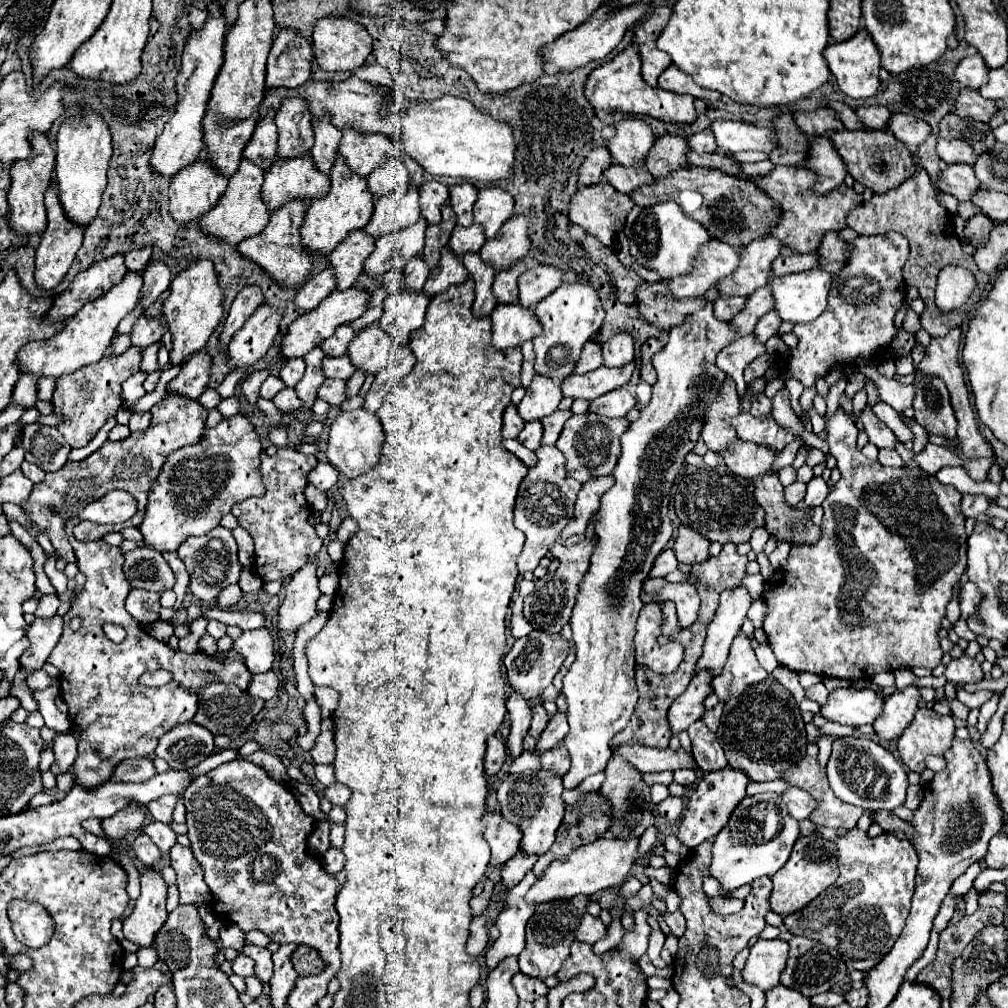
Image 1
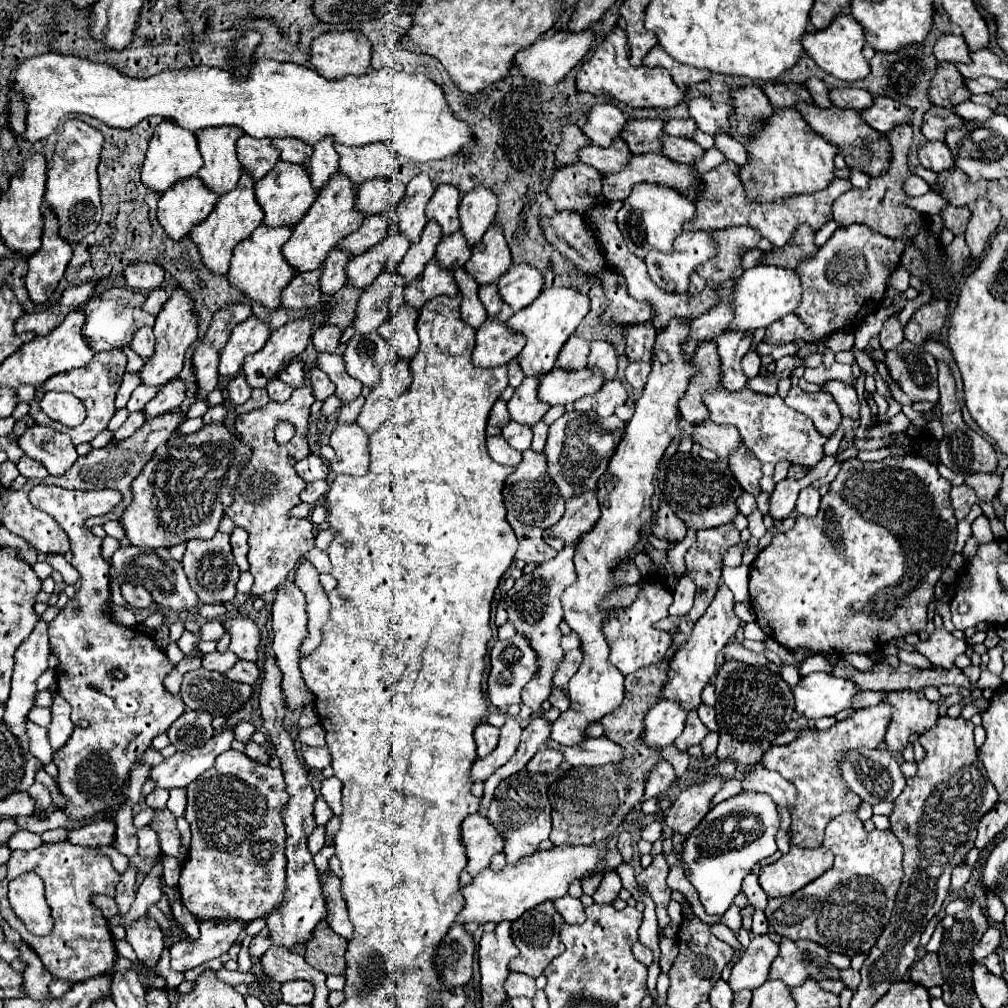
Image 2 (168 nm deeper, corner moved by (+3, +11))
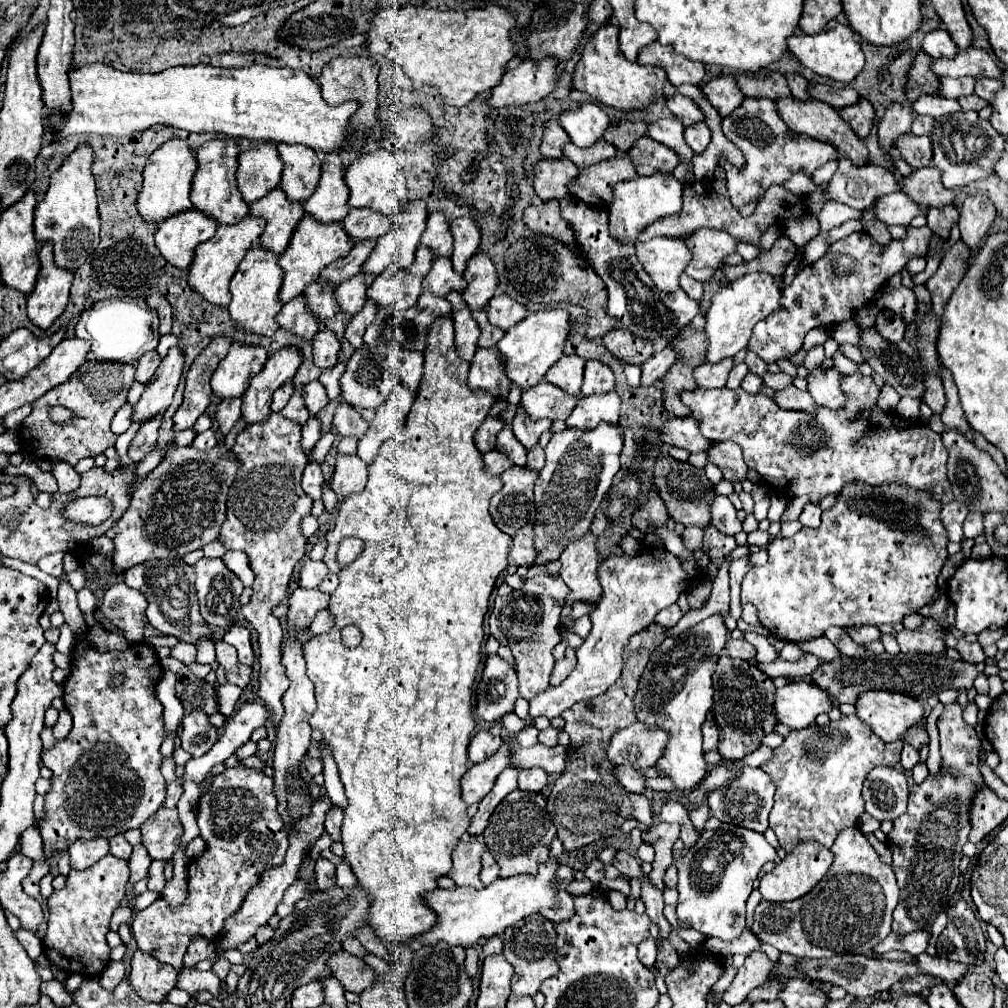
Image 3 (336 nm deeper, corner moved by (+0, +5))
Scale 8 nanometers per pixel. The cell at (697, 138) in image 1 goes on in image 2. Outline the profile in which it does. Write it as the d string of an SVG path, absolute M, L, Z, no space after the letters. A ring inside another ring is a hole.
M672 119L672 121L666 121L664 131L668 135L674 135L674 137L688 137L688 139L692 139L698 129L696 129L696 121L692 121L692 119Z

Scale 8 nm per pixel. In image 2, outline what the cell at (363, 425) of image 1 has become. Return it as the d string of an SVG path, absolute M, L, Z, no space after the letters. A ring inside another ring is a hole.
M336 423L336 429L330 435L330 445L336 451L330 469L344 475L364 475L370 465L368 435L360 429L358 423Z

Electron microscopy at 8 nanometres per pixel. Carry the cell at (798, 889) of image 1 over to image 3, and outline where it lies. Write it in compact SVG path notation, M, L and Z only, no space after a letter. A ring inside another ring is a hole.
M803 841L803 843L795 845L793 851L787 853L785 859L775 865L773 871L769 871L761 877L759 891L761 891L765 901L793 901L793 899L799 899L799 897L807 895L815 887L815 883L819 883L819 879L823 879L823 875L831 867L831 863L833 863L833 853L827 847L823 847L817 841Z

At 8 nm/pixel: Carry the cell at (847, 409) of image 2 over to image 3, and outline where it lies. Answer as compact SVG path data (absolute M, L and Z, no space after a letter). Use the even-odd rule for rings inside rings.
M815 367L807 375L807 391L815 399L817 405L829 407L829 409L841 409L847 401L847 395L839 389L841 373L837 369L825 369L821 371Z

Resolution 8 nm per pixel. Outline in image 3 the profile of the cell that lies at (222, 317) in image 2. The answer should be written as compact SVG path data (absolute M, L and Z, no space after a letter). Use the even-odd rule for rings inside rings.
M225 337L215 339L207 349L201 351L201 355L193 361L191 371L187 373L187 385L185 385L185 399L177 413L173 415L173 429L185 431L195 425L199 415L209 405L211 395L211 375L217 369L217 363L227 355L231 341Z

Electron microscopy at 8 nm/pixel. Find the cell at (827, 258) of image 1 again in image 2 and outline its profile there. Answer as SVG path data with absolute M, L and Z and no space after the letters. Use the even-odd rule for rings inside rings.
M800 225L800 229L796 229L796 235L792 237L792 241L788 245L766 253L764 263L796 269L796 265L800 265L800 261L814 257L818 253L814 237L816 237L816 231L812 231L812 227Z

